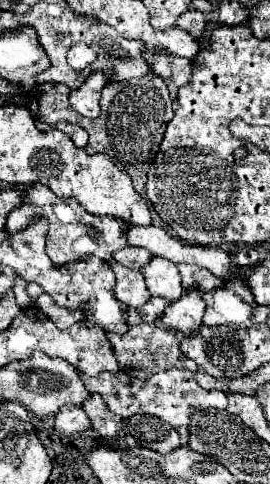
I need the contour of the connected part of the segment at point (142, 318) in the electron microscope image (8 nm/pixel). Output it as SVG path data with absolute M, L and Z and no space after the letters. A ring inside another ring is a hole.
M151 297L143 307L129 309L127 323L129 323L129 325L155 323L155 321L163 315L163 309L165 309L167 305L169 305L169 301L167 301L167 299L163 299L163 297Z

